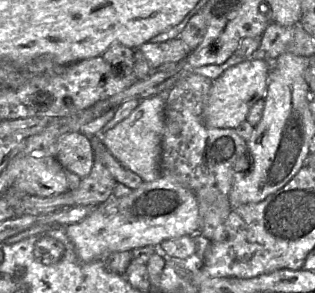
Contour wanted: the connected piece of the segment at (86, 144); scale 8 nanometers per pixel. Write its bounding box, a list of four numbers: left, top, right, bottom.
[54,132,94,177]

